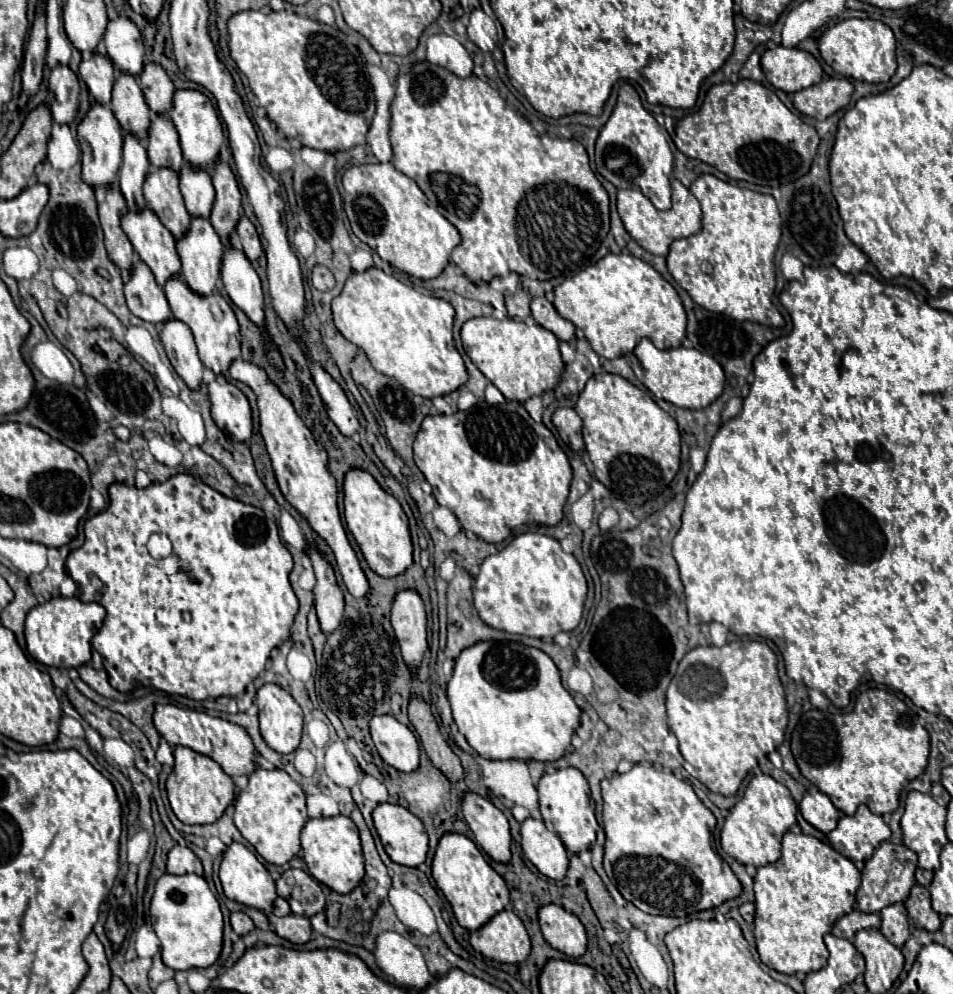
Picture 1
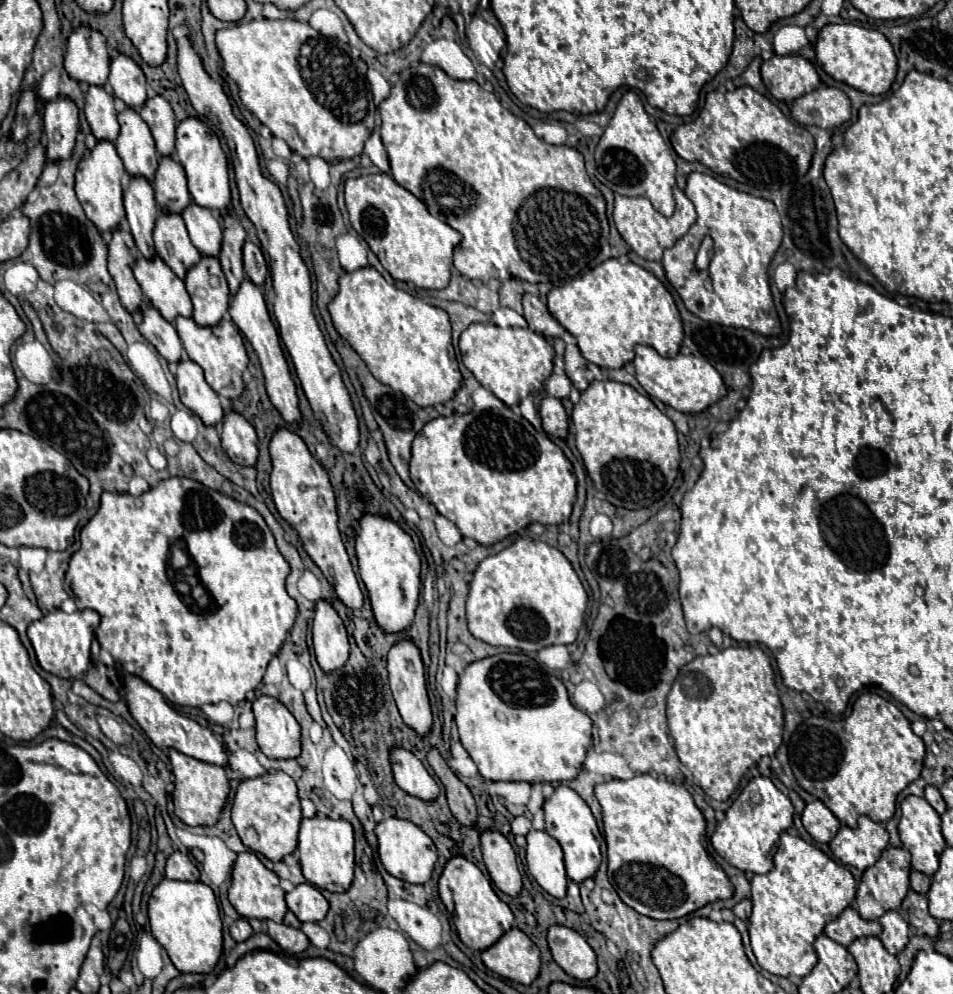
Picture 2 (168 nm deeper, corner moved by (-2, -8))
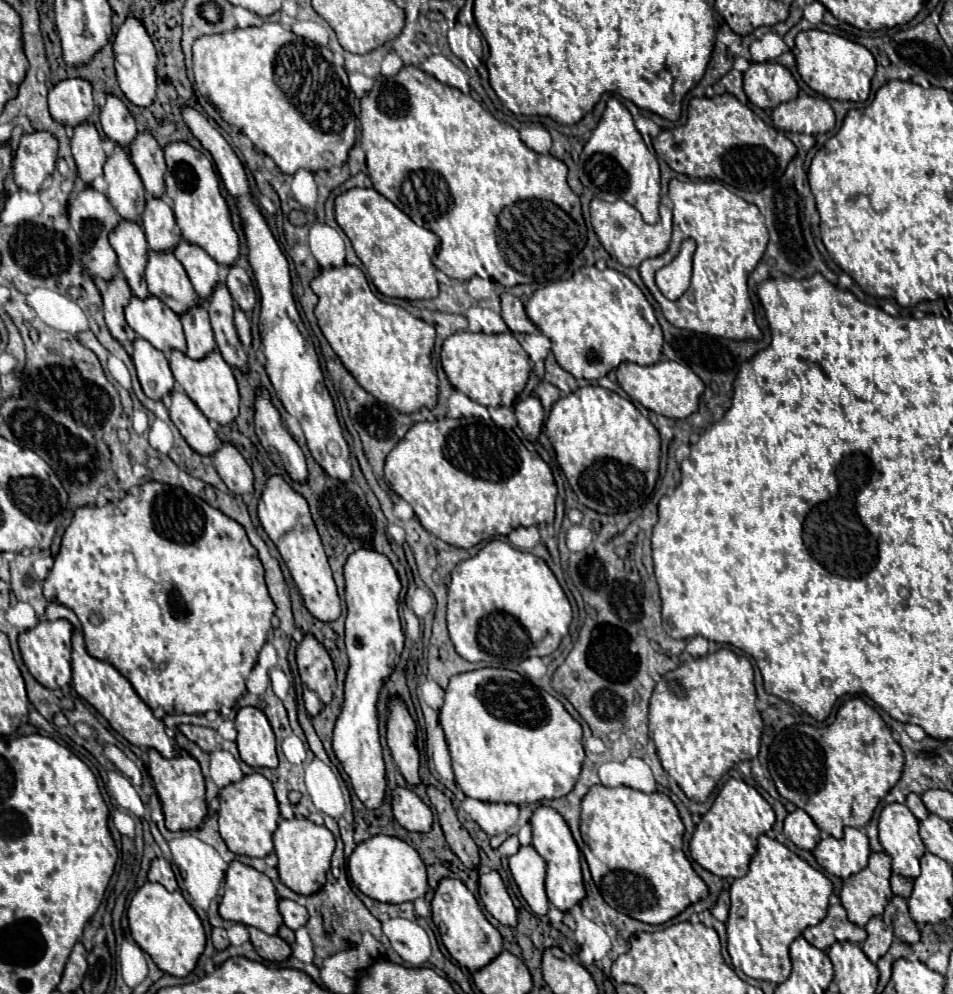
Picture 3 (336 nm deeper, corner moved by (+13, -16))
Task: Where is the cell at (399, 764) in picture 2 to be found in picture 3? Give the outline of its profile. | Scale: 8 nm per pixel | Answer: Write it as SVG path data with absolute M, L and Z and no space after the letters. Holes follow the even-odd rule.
M398 786L392 794L392 808L396 822L408 832L430 832L432 812L412 790Z

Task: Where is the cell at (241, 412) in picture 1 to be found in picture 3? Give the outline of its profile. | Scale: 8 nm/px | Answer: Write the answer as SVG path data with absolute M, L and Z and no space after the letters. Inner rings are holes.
M222 444L220 450L212 456L216 472L224 480L230 492L246 496L254 492L254 476L248 462L232 444Z

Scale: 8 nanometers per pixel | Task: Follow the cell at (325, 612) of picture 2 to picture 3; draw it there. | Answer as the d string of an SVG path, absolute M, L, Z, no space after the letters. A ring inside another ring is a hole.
M304 636L296 650L300 680L306 686L302 692L308 716L316 716L332 700L332 684L336 680L332 658L314 636Z

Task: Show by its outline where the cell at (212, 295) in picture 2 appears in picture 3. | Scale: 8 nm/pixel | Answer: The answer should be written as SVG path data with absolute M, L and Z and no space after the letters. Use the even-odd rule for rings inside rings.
M204 302L202 306L190 310L188 314L182 316L182 326L184 326L184 334L186 334L186 342L188 342L188 350L186 354L192 358L192 360L202 360L204 356L208 356L210 352L216 350L216 342L214 342L214 332L212 332L212 326L210 326L210 320L208 320L208 312L204 308Z

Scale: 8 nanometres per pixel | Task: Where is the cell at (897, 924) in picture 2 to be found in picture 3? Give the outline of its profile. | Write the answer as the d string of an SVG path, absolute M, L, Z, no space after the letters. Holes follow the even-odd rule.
M872 918L866 924L866 932L868 932L868 938L862 944L862 950L872 962L878 962L892 944L892 930L882 922L882 918Z

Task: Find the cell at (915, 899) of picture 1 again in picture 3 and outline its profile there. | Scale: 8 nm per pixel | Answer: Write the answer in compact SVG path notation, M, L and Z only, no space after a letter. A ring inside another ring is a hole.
M894 896L894 898L890 900L890 904L886 906L882 918L884 918L884 922L886 922L888 926L892 926L894 936L896 936L898 940L902 940L902 942L906 942L906 944L914 944L914 942L920 940L920 932L918 932L914 920L912 920L910 914L908 914L908 904L906 904L904 898Z

